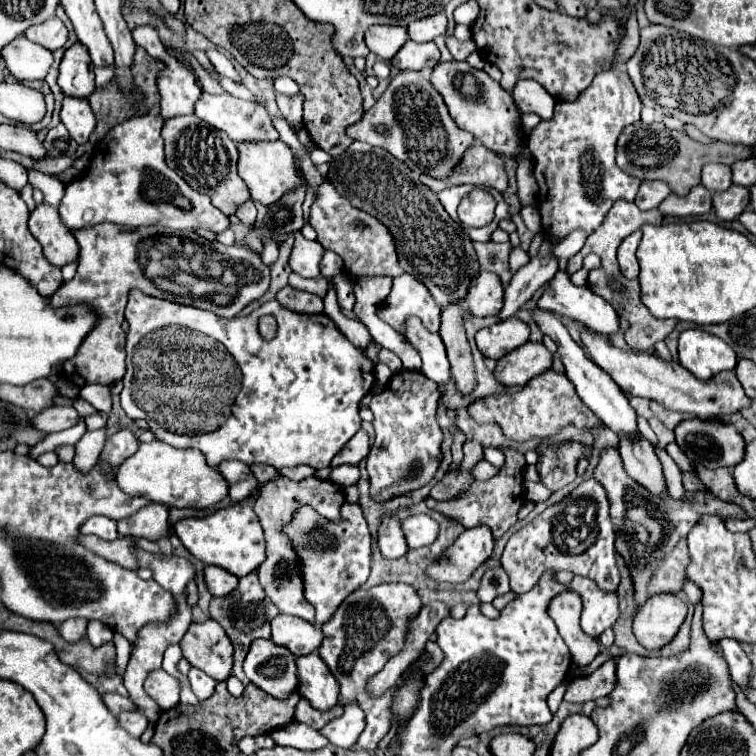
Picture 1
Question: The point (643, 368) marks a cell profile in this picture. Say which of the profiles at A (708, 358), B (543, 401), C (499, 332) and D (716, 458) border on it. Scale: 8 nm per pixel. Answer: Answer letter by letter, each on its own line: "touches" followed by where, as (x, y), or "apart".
A: touches (698, 377)
B: apart
C: apart
D: touches (707, 419)

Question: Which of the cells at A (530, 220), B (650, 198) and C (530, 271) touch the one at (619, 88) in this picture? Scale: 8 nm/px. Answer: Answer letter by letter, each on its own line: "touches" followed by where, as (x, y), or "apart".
A: touches (540, 216)
B: touches (637, 190)
C: touches (550, 236)

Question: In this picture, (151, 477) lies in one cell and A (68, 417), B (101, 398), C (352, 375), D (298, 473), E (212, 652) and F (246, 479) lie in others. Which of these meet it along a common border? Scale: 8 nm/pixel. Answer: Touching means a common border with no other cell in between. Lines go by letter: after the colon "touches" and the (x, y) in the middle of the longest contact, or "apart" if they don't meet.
A: apart
B: apart
C: touches (187, 448)
D: apart
E: apart
F: touches (225, 481)

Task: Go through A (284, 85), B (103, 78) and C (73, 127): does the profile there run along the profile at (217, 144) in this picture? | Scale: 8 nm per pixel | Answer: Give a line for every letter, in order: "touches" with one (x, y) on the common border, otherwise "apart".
A: apart
B: apart
C: apart

